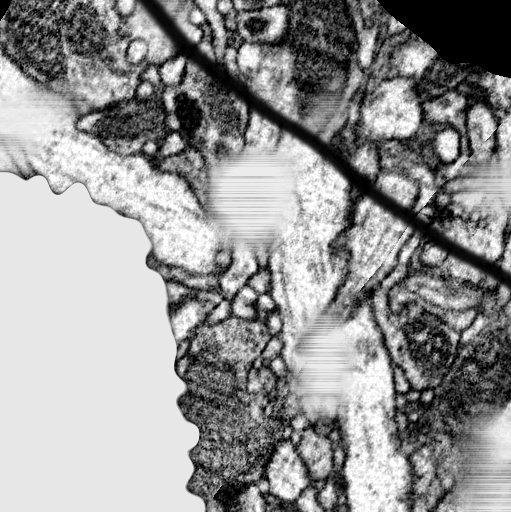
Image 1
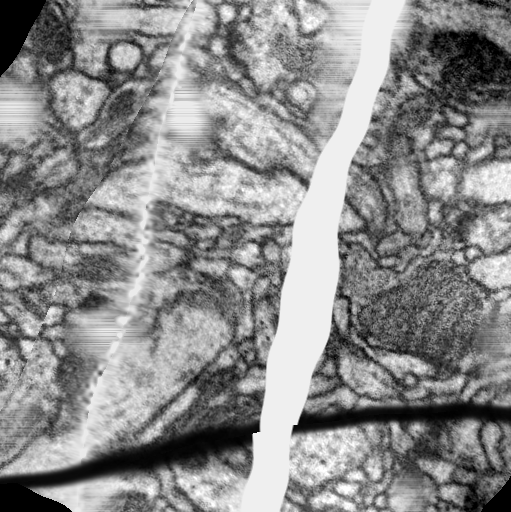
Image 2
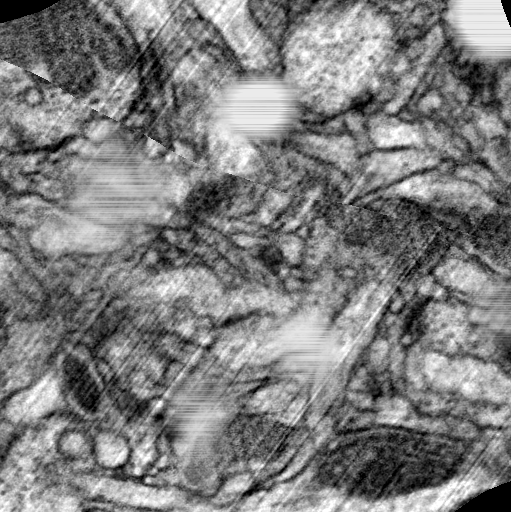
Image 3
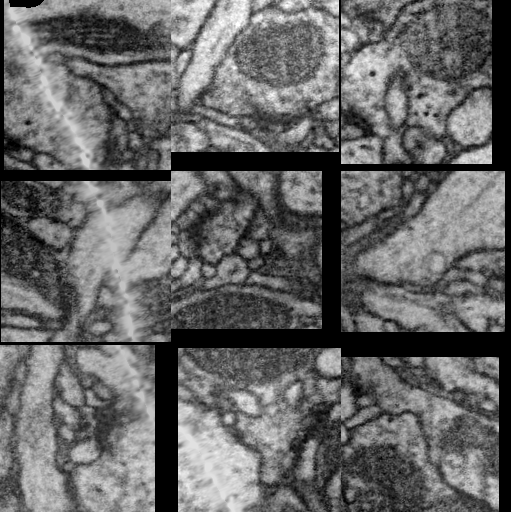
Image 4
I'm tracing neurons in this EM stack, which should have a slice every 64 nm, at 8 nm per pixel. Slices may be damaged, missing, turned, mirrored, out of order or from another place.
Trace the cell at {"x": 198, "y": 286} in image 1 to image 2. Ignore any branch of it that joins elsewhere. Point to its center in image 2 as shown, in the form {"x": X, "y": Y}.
{"x": 262, "y": 286}

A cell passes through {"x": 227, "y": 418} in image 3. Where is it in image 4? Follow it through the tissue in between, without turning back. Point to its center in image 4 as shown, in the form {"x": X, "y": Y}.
{"x": 282, "y": 66}

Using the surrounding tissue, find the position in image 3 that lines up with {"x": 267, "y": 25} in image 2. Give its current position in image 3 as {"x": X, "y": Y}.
{"x": 201, "y": 459}

